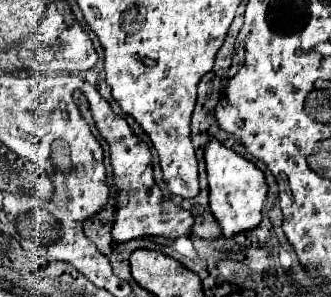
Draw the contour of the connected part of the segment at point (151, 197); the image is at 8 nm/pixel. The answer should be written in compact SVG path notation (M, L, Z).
M82 79L82 83L78 85L78 89L86 95L88 103L90 103L90 111L92 117L96 121L96 129L98 133L106 139L109 145L110 159L112 159L112 167L114 167L114 187L118 189L118 211L116 211L116 219L114 219L114 227L112 227L112 237L114 241L122 243L122 241L130 241L136 237L182 237L182 235L190 235L192 231L192 215L188 211L184 211L180 205L174 205L168 197L164 197L160 193L160 187L154 181L154 173L152 173L152 153L148 149L148 145L134 135L134 131L128 127L126 119L116 115L108 101L104 97L100 97L100 93L96 91L94 85L86 83Z

